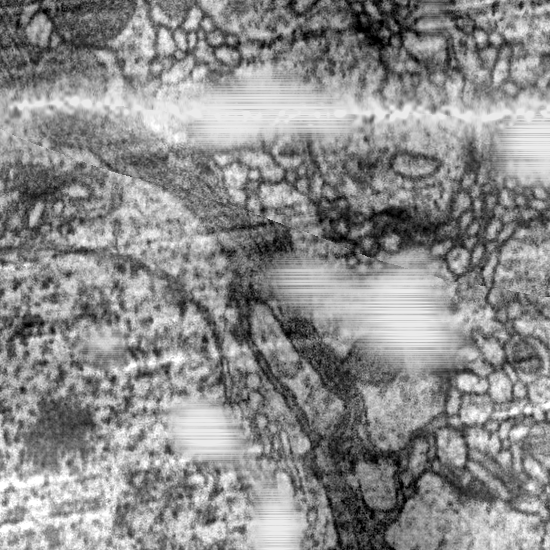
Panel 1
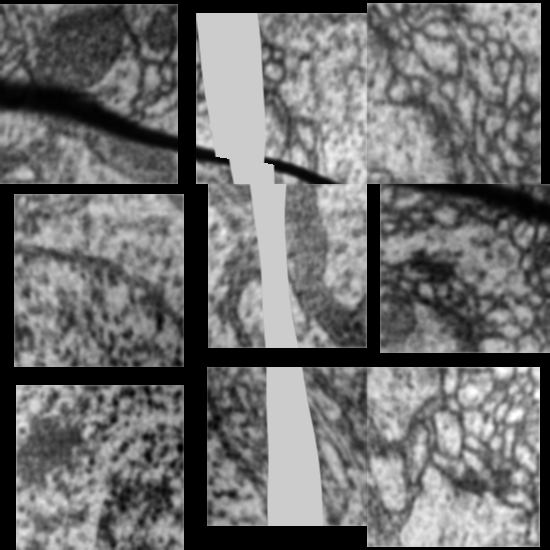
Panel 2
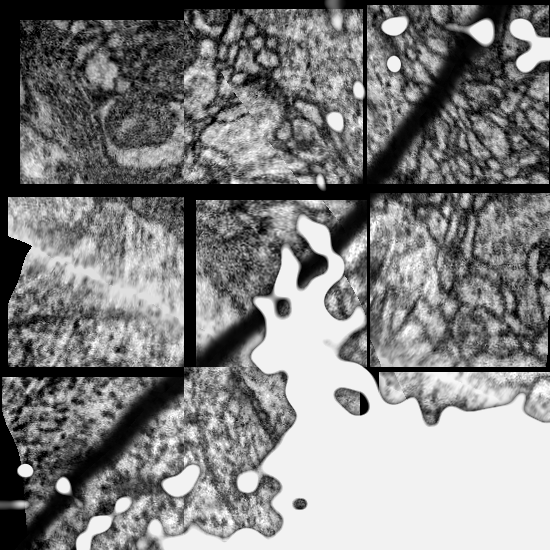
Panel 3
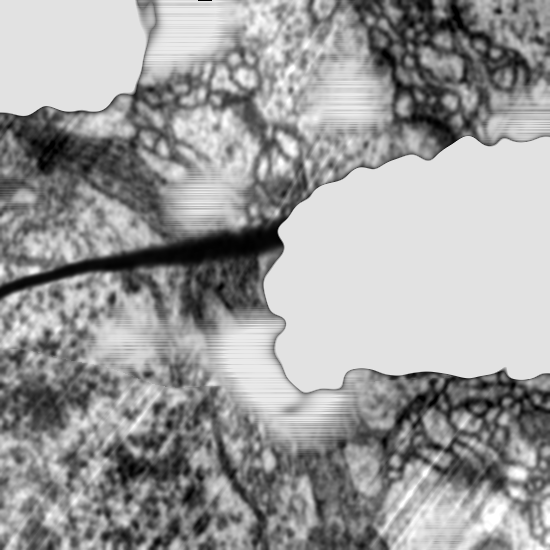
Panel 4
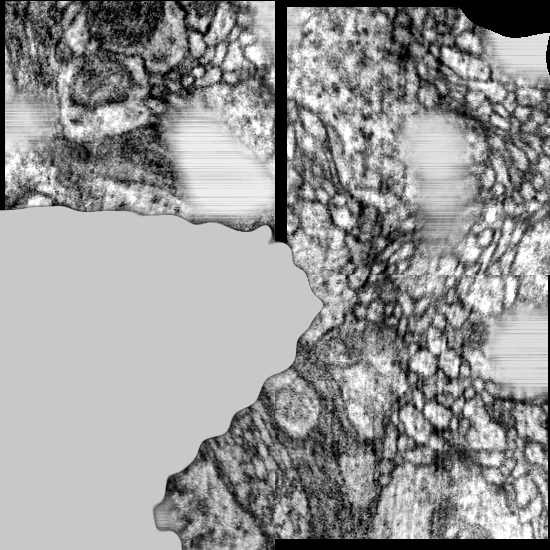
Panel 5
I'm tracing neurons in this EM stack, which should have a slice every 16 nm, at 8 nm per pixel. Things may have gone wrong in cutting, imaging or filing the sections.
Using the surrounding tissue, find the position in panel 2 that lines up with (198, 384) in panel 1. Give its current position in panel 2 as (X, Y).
(173, 398)

